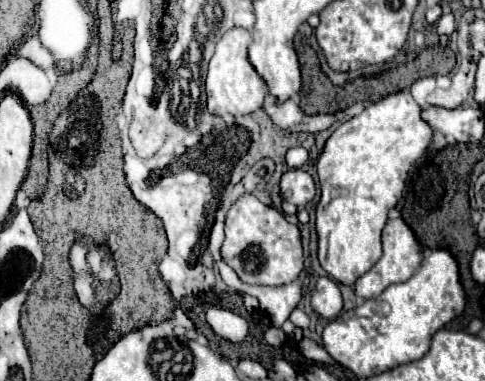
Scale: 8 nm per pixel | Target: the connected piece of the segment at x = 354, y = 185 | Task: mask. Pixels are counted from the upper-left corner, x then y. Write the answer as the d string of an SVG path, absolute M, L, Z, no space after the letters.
M401 90L343 122L325 142L317 160L321 200L315 208L319 264L339 284L353 286L383 254L381 232L389 210L403 196L411 166L425 154L431 128L419 116L419 104Z

